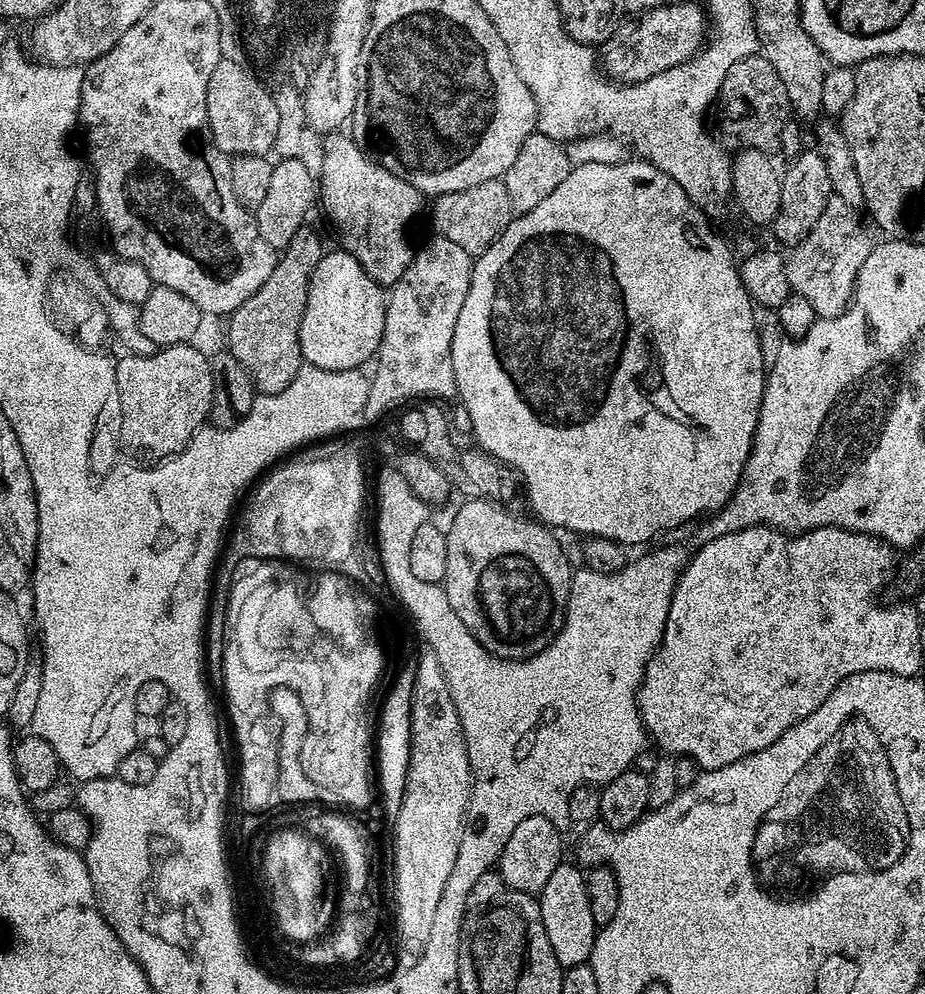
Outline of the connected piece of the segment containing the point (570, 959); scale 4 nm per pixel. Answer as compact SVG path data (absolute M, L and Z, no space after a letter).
M568 862L559 864L554 874L550 874L544 889L538 893L542 926L546 926L546 938L550 938L554 958L558 958L560 967L563 969L591 961L598 931L594 914L590 914L590 898L586 898L586 882L584 881L586 872L579 863L576 864L568 864Z

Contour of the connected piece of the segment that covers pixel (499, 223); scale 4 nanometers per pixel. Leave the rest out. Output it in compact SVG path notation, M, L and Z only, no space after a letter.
M503 179L478 182L478 186L470 186L470 190L447 192L435 197L431 204L435 235L450 238L473 258L482 255L514 218L510 194L506 194Z

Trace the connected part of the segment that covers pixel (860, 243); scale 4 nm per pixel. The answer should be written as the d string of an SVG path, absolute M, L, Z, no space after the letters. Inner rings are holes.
M835 194L826 202L822 218L814 222L810 234L786 256L786 274L793 292L802 294L816 311L817 317L837 316L852 301L858 270L870 254L873 241L860 221L861 213L850 202Z

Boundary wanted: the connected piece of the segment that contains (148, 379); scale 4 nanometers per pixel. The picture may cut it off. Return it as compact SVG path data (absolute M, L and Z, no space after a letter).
M191 342L160 346L143 359L124 360L116 371L118 390L124 399L123 430L131 444L145 444L159 451L172 451L183 445L186 437L195 434L208 420L212 405L213 365L209 357L202 355Z

